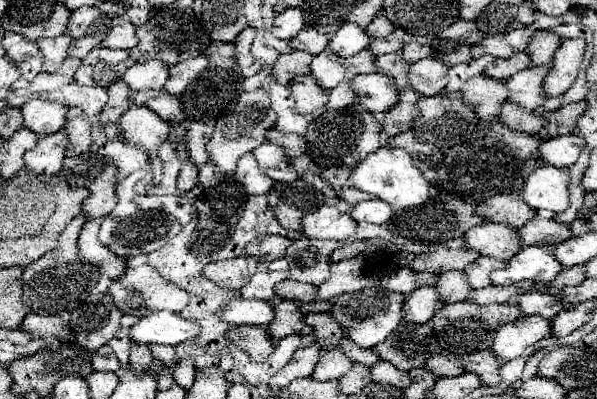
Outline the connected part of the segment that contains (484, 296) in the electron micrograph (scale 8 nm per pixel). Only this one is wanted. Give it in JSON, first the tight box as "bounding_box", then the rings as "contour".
{"bounding_box":[467,286,521,306],"contour":[[[487,286],[481,290],[471,290],[471,296],[467,300],[479,306],[487,306],[487,304],[511,302],[511,298],[515,298],[517,294],[521,294],[519,286]]]}

